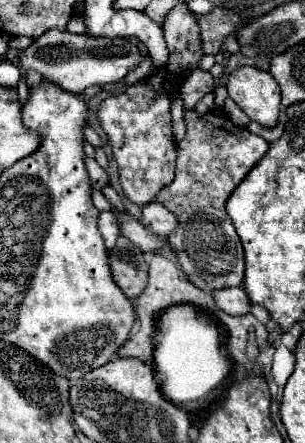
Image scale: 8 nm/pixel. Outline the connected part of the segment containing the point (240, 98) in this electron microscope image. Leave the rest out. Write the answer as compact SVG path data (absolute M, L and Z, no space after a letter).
M241 67L229 75L229 97L251 121L273 129L281 111L281 89L269 71Z

